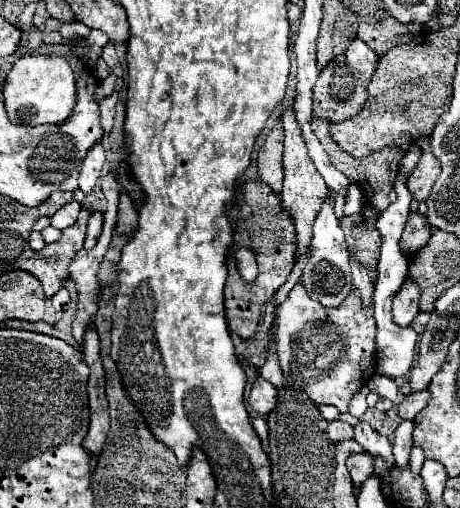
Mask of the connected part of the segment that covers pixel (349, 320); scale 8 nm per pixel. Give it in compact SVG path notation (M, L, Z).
M296 284L288 298L276 310L276 328L278 328L278 358L284 372L284 378L290 386L302 388L310 394L316 404L332 404L340 412L348 412L350 398L370 382L376 374L376 352L374 352L374 336L376 336L376 322L372 314L372 306L364 308L360 302L358 290L352 290L342 306L336 310L322 310L318 302L314 302L302 284Z

